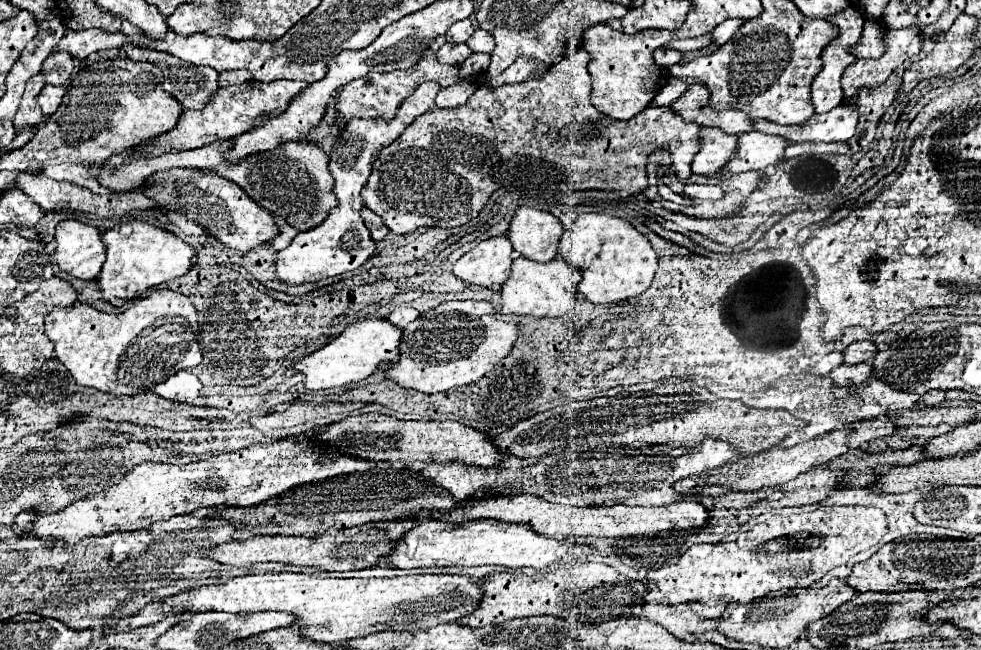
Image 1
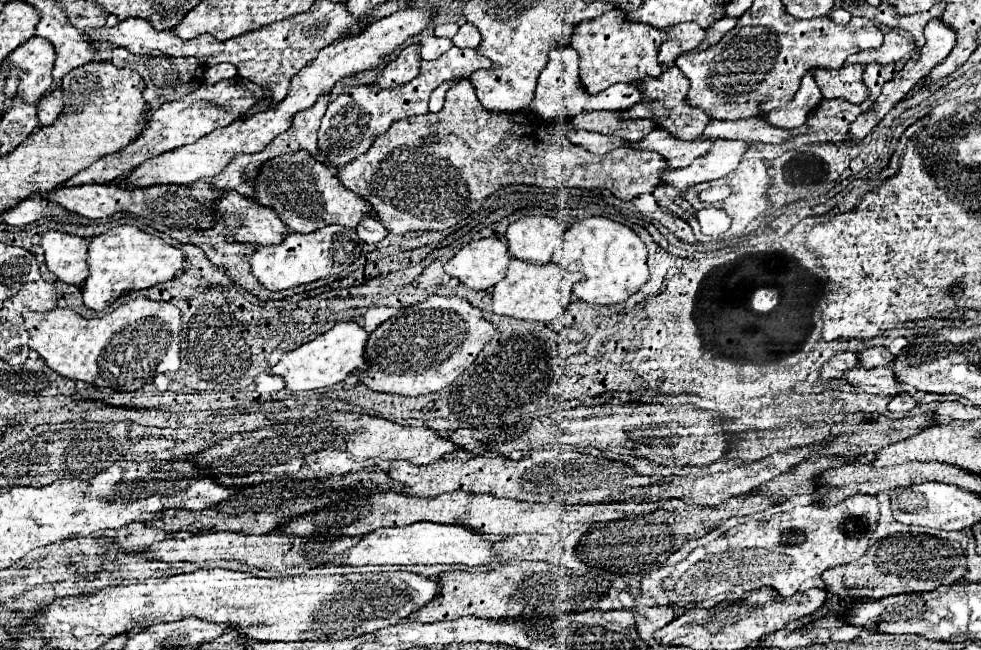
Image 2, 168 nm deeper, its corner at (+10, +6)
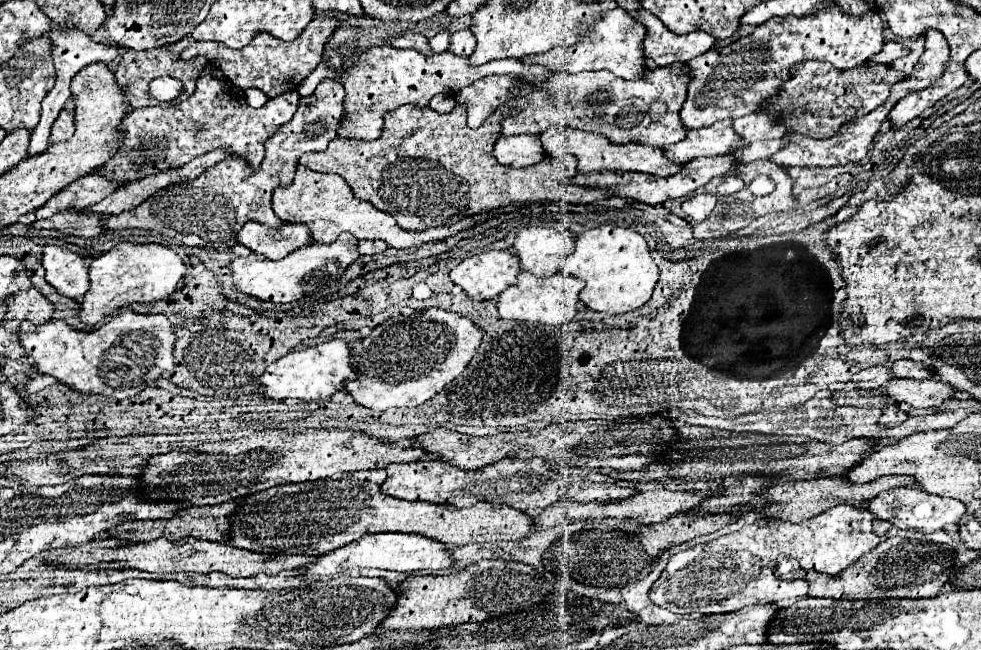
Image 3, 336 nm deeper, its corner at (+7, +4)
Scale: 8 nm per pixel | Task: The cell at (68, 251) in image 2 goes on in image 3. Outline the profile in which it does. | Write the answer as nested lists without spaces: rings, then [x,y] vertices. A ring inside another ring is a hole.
[[[45,244],[43,246],[45,280],[67,298],[81,298],[89,288],[87,260],[67,248]]]

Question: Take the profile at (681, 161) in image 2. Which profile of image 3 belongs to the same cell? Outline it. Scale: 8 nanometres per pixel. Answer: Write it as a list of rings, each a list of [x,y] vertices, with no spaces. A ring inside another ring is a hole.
[[[549,126],[541,134],[541,142],[547,154],[561,156],[561,154],[573,154],[577,156],[579,172],[601,172],[601,170],[629,170],[629,172],[649,172],[655,176],[671,176],[677,174],[685,168],[685,164],[671,162],[661,148],[645,146],[639,142],[627,142],[627,144],[613,144],[609,138],[595,134],[595,132],[585,132],[585,130],[575,130],[569,126]]]

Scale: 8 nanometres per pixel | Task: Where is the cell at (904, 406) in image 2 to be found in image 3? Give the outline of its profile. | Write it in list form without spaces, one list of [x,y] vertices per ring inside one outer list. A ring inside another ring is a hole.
[[[891,404],[891,406],[887,406],[883,411],[880,416],[879,423],[886,427],[892,427],[903,423],[905,418],[907,418],[907,414],[905,414],[905,412],[901,412],[897,404]]]

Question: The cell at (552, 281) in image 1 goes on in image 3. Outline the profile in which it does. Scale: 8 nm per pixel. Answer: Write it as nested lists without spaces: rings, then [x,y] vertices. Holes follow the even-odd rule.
[[[519,272],[517,284],[505,288],[497,298],[499,316],[505,320],[523,320],[523,322],[539,322],[539,324],[565,324],[571,322],[577,314],[579,292],[585,286],[583,280],[569,274],[553,274],[551,278],[537,278],[531,272]]]

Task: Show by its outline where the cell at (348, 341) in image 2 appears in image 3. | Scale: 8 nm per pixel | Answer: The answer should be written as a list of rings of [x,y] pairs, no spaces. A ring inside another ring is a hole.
[[[333,338],[329,342],[311,346],[301,352],[289,352],[281,360],[267,366],[265,374],[259,378],[263,386],[267,386],[265,396],[275,400],[297,398],[297,400],[317,400],[327,398],[343,388],[343,382],[355,378],[355,370],[351,368],[351,348],[347,340]]]

